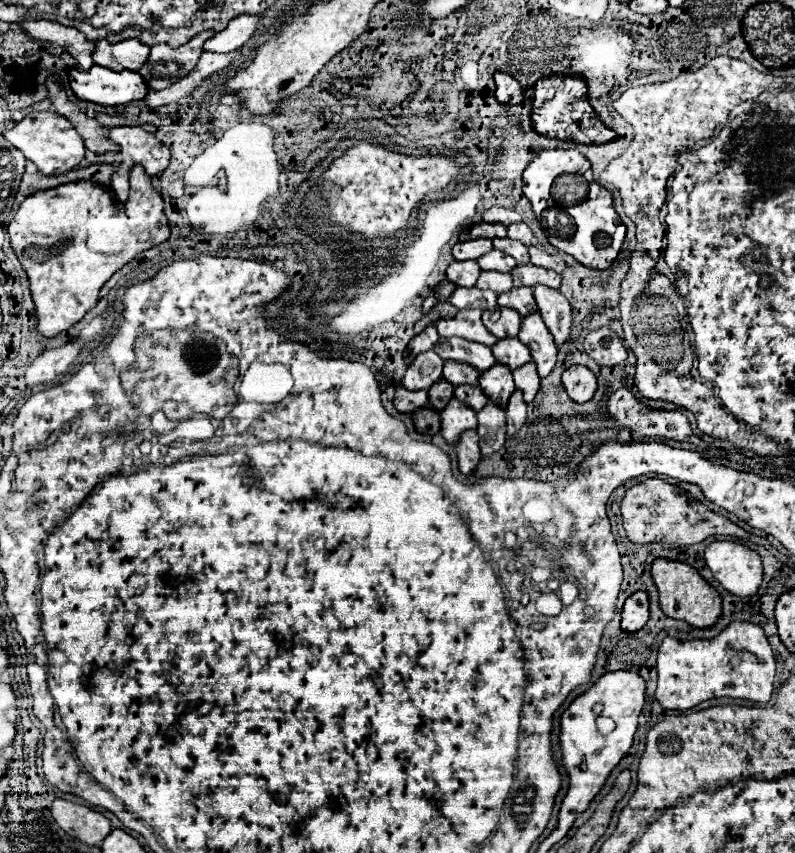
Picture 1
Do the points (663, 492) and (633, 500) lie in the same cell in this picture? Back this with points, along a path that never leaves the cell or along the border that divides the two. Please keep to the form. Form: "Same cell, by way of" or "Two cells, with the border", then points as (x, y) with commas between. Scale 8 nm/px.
Same cell, by way of (648, 495)

